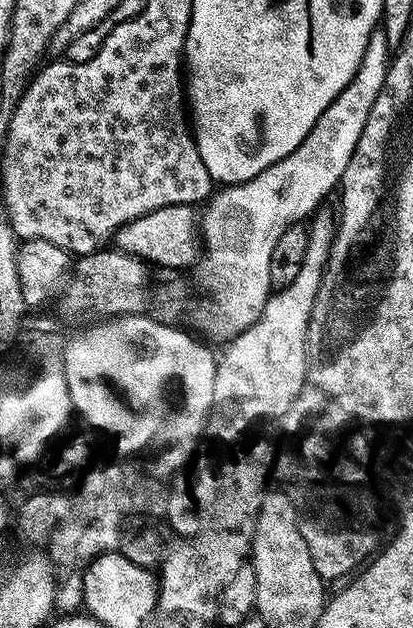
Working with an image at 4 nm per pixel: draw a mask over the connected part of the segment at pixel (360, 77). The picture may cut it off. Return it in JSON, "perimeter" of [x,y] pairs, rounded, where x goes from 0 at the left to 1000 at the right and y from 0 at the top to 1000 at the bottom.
{"perimeter":[[[910,49],[891,62],[891,75],[881,81],[881,94],[852,119],[843,139],[814,151],[814,158],[765,189],[755,209],[688,253],[659,260],[630,279],[600,285],[579,295],[538,295],[496,322],[484,339],[484,371],[494,379],[494,401],[482,408],[465,428],[465,441],[484,459],[499,465],[499,530],[511,545],[545,546],[567,537],[579,537],[630,502],[654,475],[659,455],[654,451],[654,427],[659,425],[659,400],[668,385],[700,358],[717,358],[741,347],[772,338],[780,318],[799,306],[821,299],[833,272],[852,253],[852,240],[862,240],[862,228],[872,228],[872,209],[881,209],[881,196],[891,196],[891,183],[901,178],[901,164],[910,164],[910,151],[930,139],[935,105],[944,100],[949,73],[939,68],[935,54]]]}

